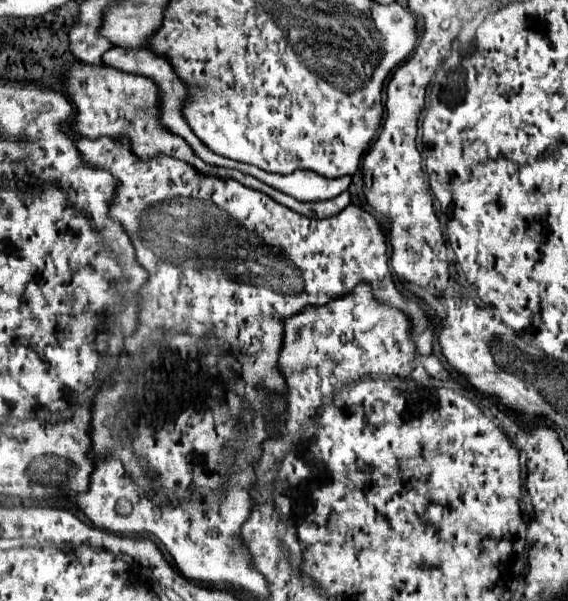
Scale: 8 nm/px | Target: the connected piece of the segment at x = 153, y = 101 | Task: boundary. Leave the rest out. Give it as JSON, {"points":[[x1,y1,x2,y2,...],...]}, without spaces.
{"points":[[71,63,69,67,65,67,61,71,61,83,75,107,73,119,67,123,67,127,75,134,85,137,85,139,99,139,99,137,111,137,115,141,119,139,127,139,129,137,129,147,131,151,139,157,139,159,153,159,157,155,169,155,181,161,187,161,189,165,193,165,197,169,197,173,207,175,207,177,221,177,221,179,235,179,251,189,263,191,267,193,271,199,275,199,281,205,287,205,289,209,311,217,311,219,325,219,331,217,335,213,339,213,343,207,349,205,349,193,341,193,335,199,327,199,327,201,313,201,313,203,305,203,299,199,293,199,291,195,285,195,265,183,261,183,259,179,245,175,241,171,235,169,223,169,223,167,213,167,213,165,205,165,199,157,195,157,193,149,187,145,185,139,169,133,167,129,163,129,159,125,159,97,157,97,157,89,155,83,147,77,139,77,139,75,131,75,131,73,123,73,117,69,109,69,109,67,95,67,95,65,85,65,85,63]]}

